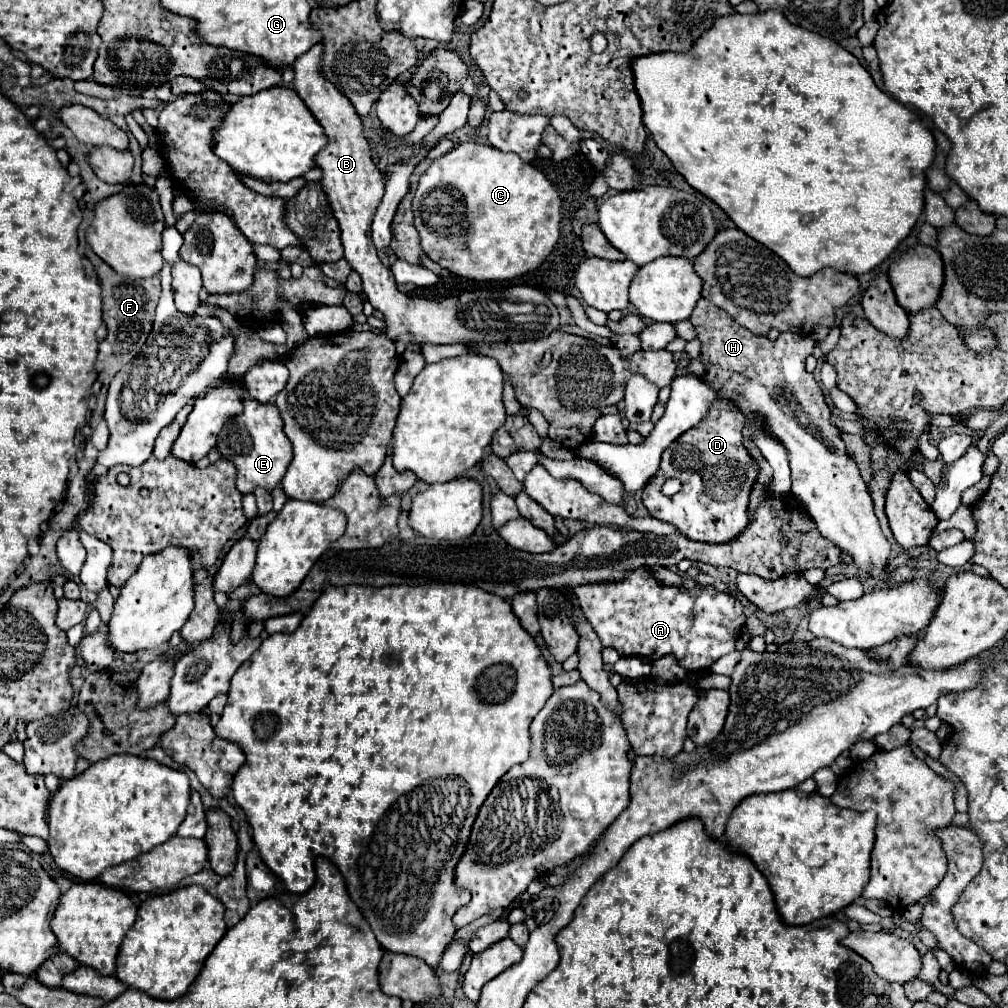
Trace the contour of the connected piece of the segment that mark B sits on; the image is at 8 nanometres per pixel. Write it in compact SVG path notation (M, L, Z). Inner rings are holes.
M315 45L295 61L295 91L305 101L317 123L323 127L327 145L317 153L315 163L321 169L321 187L327 195L329 207L339 223L345 259L363 277L363 291L369 303L383 313L385 333L395 343L397 355L403 355L405 347L415 341L421 343L497 343L497 341L535 341L547 337L559 327L559 313L551 299L533 287L513 285L505 289L481 289L467 291L459 297L445 301L429 301L421 297L407 297L395 285L393 273L385 267L371 239L371 221L375 209L383 197L383 175L371 161L369 141L363 135L363 121L355 113L355 107L341 95L333 83L325 81L319 71L323 45Z

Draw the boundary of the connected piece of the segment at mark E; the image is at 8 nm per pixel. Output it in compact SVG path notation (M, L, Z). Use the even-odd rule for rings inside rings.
M243 399L243 411L235 415L225 429L217 435L217 449L219 453L229 459L237 467L237 489L241 493L253 493L253 487L265 487L273 491L273 487L283 479L293 449L291 443L285 439L281 417L275 403L257 403L255 399Z

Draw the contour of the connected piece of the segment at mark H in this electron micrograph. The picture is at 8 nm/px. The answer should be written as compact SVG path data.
M705 297L697 301L689 321L701 341L699 361L705 365L705 375L701 379L721 397L733 399L741 413L745 411L759 417L763 431L787 449L793 481L791 493L805 503L821 535L839 543L841 551L851 555L859 569L869 571L877 579L885 579L885 563L891 545L879 529L873 501L855 461L845 451L839 429L829 421L831 411L825 397L815 377L805 371L805 359L815 345L819 345L824 354L834 349L839 341L839 327L833 327L823 340L781 333L775 341L769 341L765 335L753 335L749 329L735 323L729 313Z

